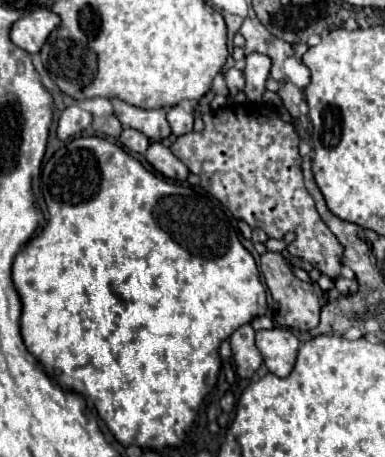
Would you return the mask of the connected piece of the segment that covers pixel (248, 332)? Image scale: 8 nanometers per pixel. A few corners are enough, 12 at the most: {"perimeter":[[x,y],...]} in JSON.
{"perimeter":[[240,326],[230,336],[240,378],[252,378],[262,364],[254,328]]}

